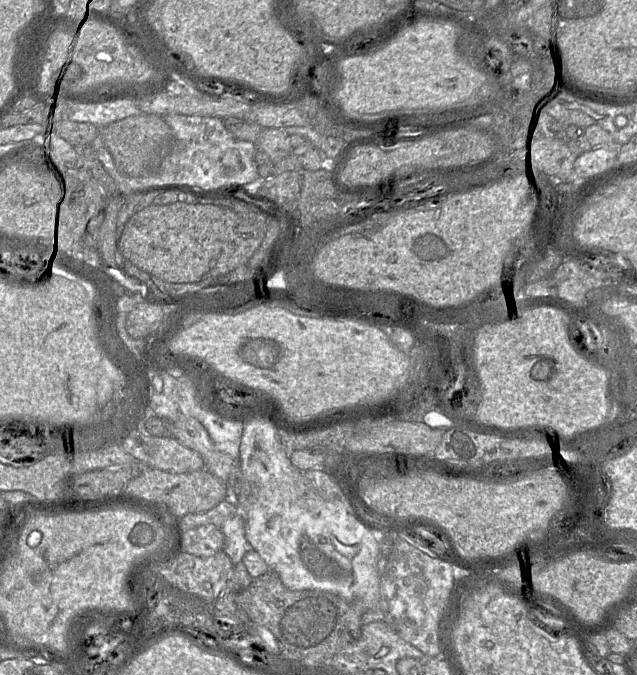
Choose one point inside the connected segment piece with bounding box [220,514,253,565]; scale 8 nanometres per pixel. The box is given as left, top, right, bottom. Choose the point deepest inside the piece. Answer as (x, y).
(236, 545)

